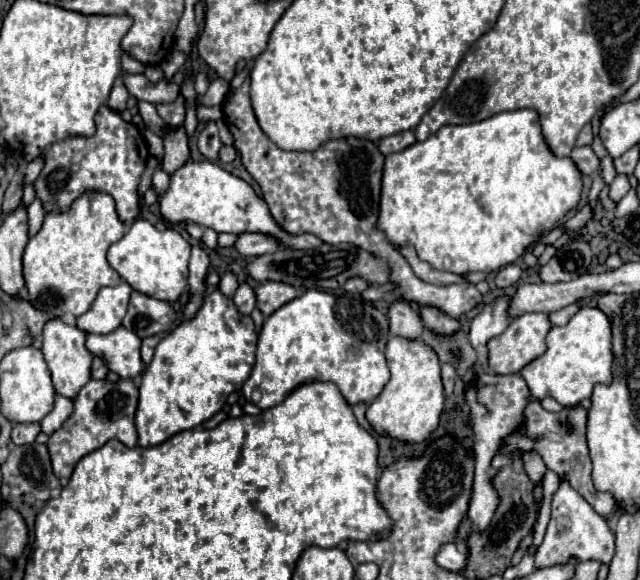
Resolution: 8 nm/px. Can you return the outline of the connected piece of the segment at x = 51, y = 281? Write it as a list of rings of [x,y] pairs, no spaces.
[[[84,193],[66,213],[48,213],[42,229],[30,237],[24,249],[24,279],[28,301],[50,317],[86,313],[102,287],[120,285],[120,275],[108,265],[106,253],[124,235],[114,199],[106,193]]]

